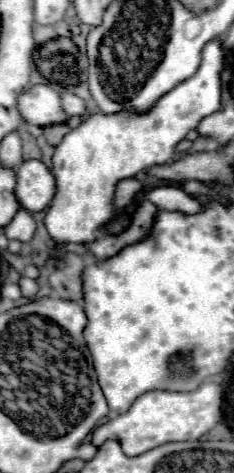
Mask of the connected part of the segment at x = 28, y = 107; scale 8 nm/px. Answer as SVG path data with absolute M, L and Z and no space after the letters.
M37 84L23 90L17 98L19 114L35 126L51 126L67 122L67 116L61 108L61 94L49 84Z

